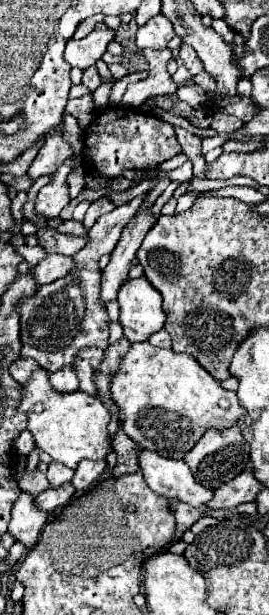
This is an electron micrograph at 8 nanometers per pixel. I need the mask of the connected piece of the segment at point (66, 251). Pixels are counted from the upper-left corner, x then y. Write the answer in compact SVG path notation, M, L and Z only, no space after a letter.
M42 227L38 233L38 239L40 239L40 245L48 251L48 253L62 253L62 255L74 255L76 251L80 251L88 237L72 237L72 235L66 235L66 233L60 233L56 231L54 227Z

